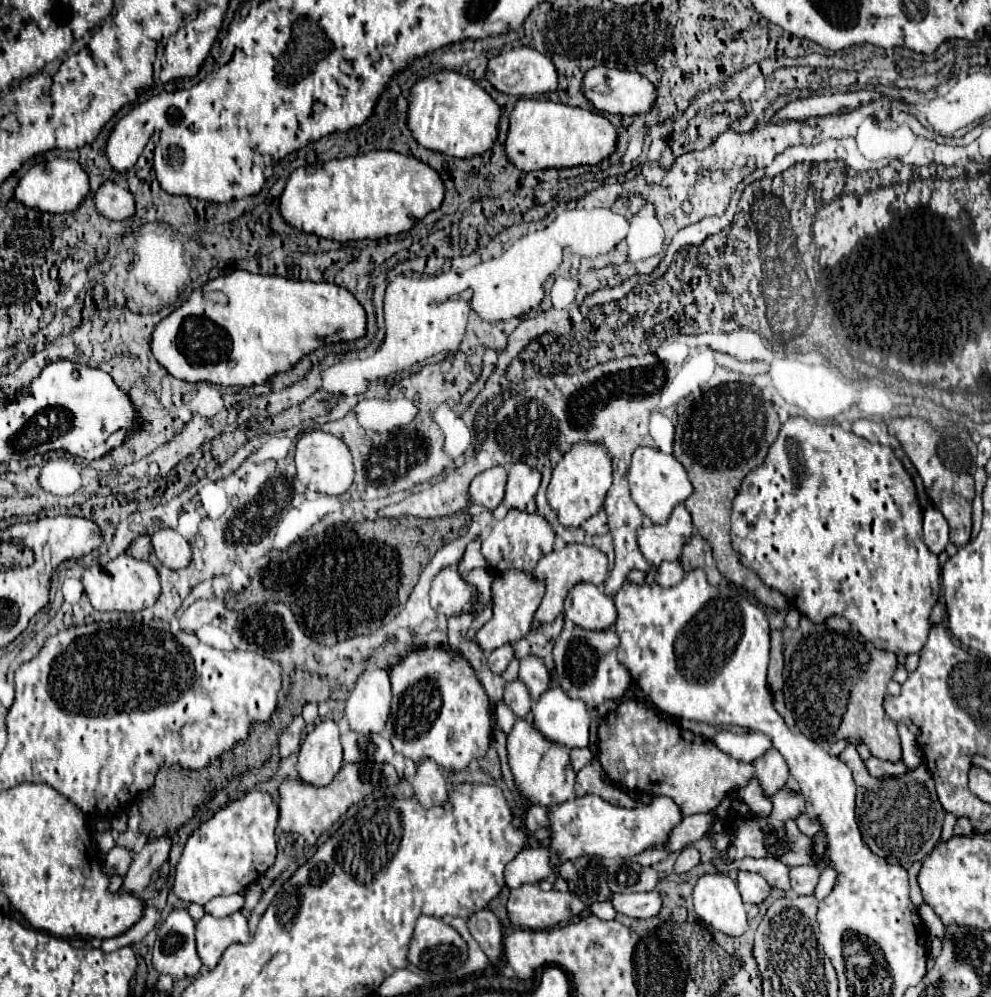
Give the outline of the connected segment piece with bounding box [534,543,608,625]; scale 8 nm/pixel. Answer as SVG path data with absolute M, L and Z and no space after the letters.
M574 543L574 545L566 545L560 551L552 551L548 555L544 555L536 569L534 569L534 577L542 579L546 583L546 595L536 611L536 621L540 623L552 623L558 613L562 613L564 609L564 597L568 593L568 589L572 589L572 585L580 583L580 581L588 581L594 585L602 585L604 579L608 575L608 559L606 553L602 553L600 549L586 545L586 543Z

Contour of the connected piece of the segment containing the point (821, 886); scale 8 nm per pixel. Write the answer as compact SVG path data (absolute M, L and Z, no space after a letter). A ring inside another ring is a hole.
M832 867L824 869L824 871L822 871L822 875L820 875L820 881L818 881L818 885L816 885L814 895L816 895L818 899L828 897L828 893L836 887L836 877L838 877L838 873L836 873Z

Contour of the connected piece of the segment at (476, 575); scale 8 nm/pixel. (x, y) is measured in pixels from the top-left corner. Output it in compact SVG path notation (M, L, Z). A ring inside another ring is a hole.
M472 569L472 571L466 573L466 579L468 579L472 585L476 585L476 587L480 589L482 601L480 601L480 605L478 605L478 611L482 611L484 605L490 601L490 595L492 595L492 581L494 581L494 577L492 577L492 573L490 573L488 569Z

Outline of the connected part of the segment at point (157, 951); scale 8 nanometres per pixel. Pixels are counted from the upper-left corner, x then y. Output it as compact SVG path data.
M174 909L160 925L152 951L156 971L174 979L198 975L202 961L194 941L194 919L186 909Z

